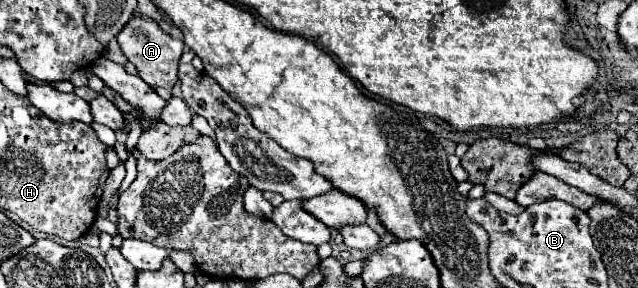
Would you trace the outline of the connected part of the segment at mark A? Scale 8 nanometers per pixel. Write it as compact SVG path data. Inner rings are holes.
M134 16L128 20L128 24L118 34L118 44L120 44L120 50L124 52L124 56L128 58L128 62L132 62L136 66L138 76L148 86L152 86L160 98L164 98L164 100L172 98L172 88L178 82L176 70L180 64L184 42L166 34L154 20Z

